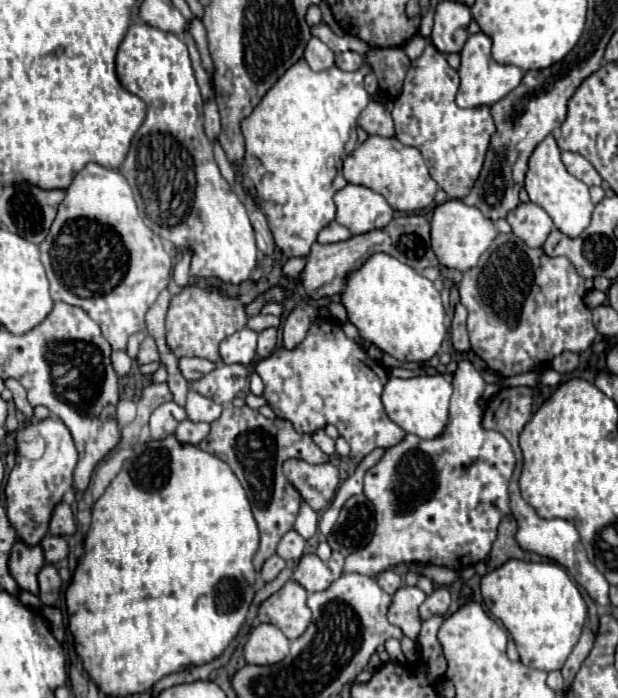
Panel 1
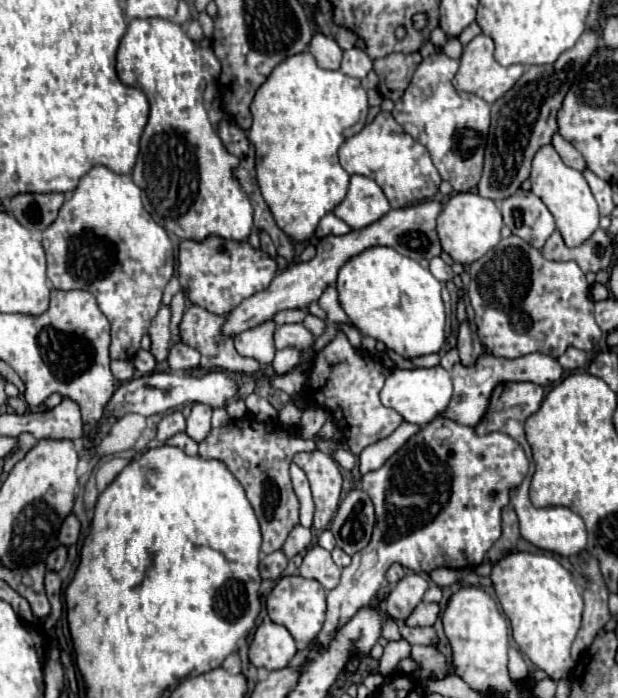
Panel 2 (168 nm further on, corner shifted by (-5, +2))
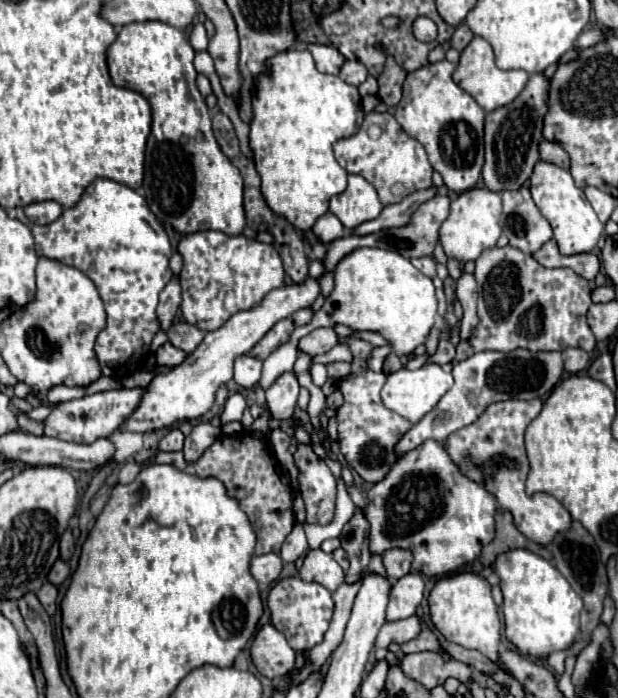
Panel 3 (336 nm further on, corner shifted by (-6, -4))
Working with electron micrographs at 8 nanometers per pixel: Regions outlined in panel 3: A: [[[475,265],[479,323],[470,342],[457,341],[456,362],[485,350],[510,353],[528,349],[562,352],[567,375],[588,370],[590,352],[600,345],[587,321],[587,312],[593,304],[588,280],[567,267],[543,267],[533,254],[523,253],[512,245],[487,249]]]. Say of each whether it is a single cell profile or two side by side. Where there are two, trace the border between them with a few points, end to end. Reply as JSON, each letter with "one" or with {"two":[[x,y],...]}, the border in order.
{"A":{"two":[[561,351],[572,346],[589,352]]}}

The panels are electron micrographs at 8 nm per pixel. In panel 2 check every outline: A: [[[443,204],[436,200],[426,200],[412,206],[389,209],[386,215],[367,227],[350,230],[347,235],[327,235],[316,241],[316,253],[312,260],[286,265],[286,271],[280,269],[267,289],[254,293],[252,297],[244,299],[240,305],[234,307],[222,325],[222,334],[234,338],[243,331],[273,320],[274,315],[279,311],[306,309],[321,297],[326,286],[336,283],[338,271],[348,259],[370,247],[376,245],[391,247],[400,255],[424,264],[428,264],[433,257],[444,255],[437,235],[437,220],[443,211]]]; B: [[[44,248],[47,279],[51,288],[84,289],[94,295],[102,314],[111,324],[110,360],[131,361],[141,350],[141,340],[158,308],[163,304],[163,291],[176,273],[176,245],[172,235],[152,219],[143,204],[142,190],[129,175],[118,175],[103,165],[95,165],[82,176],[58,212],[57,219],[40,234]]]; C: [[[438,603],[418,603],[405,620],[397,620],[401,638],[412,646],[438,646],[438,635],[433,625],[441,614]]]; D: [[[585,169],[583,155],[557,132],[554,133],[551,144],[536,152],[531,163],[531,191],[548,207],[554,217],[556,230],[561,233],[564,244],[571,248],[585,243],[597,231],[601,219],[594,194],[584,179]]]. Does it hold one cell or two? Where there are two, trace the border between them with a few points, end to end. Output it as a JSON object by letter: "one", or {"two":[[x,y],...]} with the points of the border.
{"A":"one","B":"one","C":{"two":[[404,620],[409,626],[432,626]]},"D":{"two":[[551,144],[566,164],[582,172]]}}

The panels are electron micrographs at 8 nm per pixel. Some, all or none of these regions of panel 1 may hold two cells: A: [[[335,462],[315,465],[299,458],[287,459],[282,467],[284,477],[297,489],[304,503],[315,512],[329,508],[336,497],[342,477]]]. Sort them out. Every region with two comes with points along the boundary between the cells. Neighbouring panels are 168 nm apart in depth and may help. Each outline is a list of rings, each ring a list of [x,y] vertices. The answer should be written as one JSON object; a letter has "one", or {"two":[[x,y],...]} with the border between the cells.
{"A":"one"}

